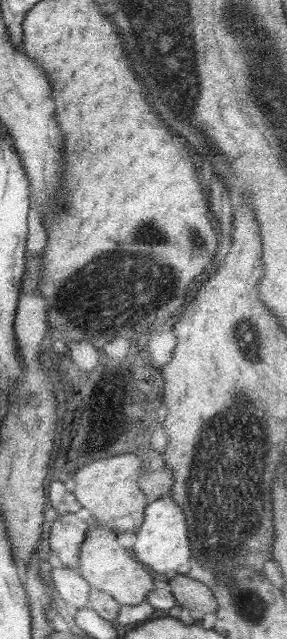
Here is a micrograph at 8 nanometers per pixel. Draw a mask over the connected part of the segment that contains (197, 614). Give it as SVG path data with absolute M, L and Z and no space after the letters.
M176 575L168 580L170 592L176 604L188 611L194 620L204 618L204 614L215 612L217 603L208 587L200 581Z

